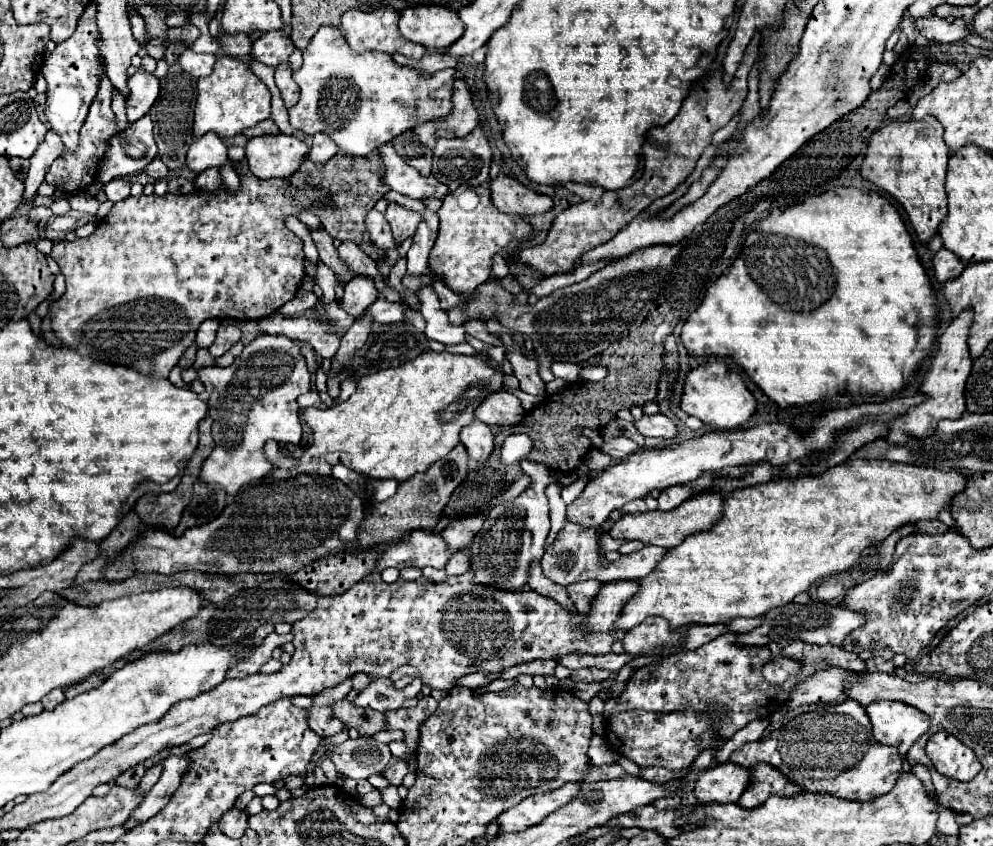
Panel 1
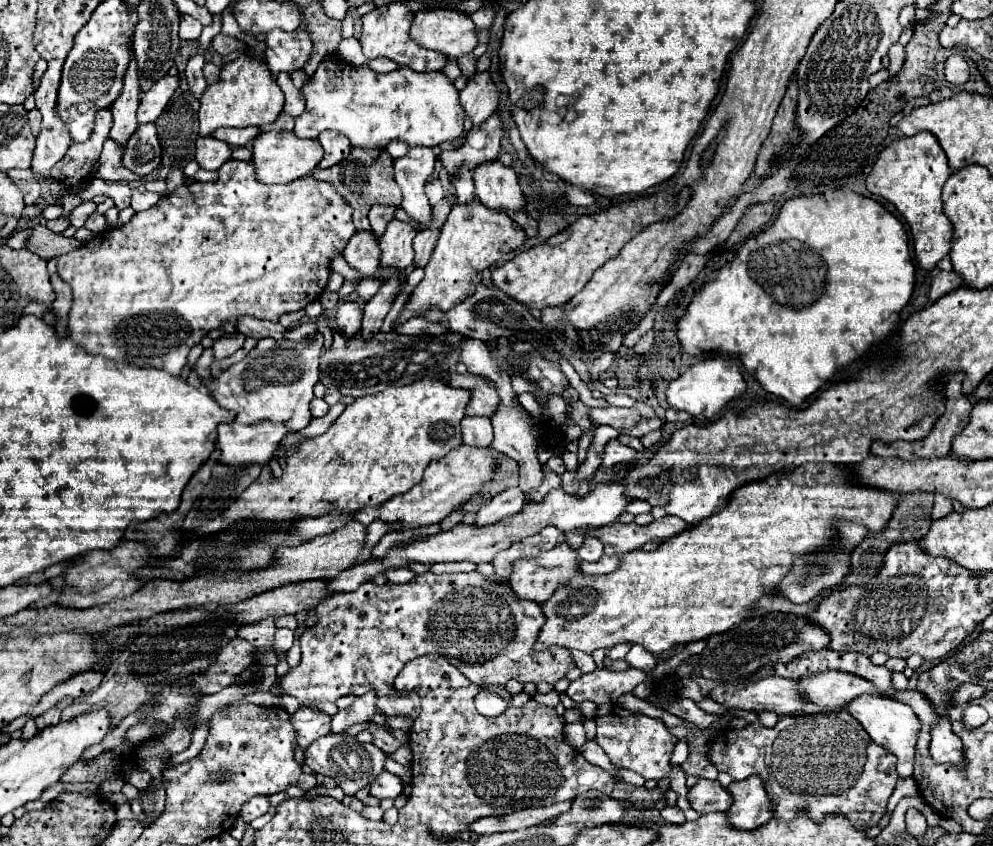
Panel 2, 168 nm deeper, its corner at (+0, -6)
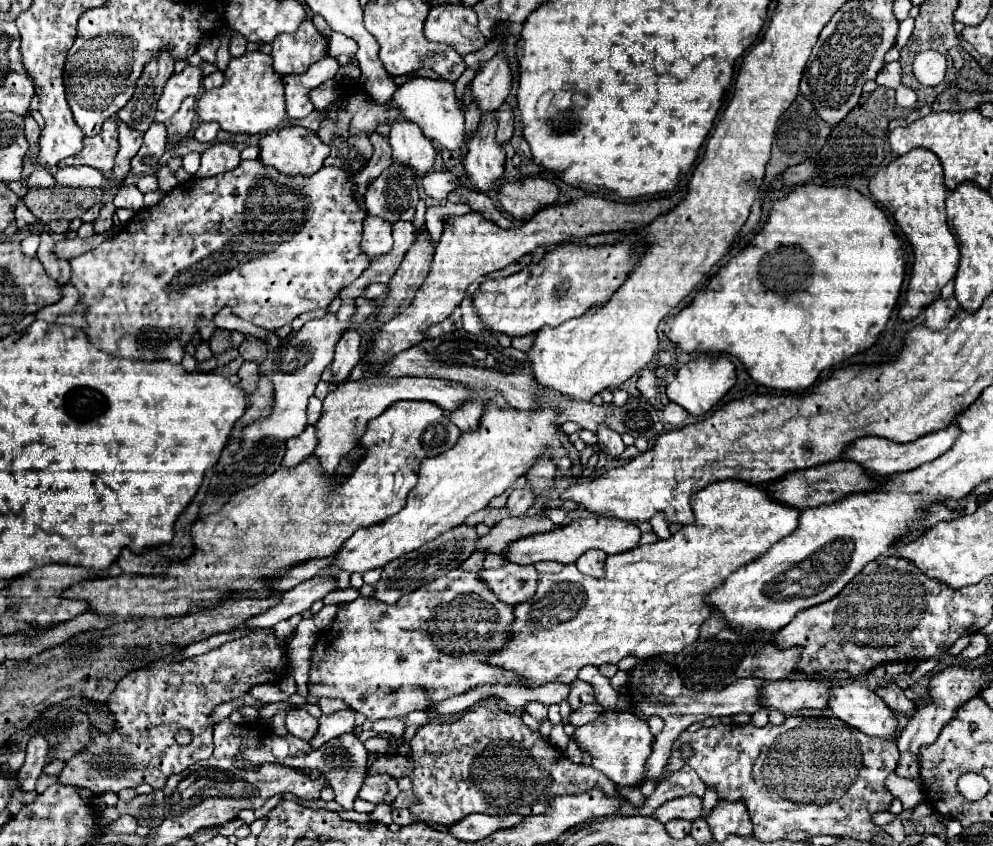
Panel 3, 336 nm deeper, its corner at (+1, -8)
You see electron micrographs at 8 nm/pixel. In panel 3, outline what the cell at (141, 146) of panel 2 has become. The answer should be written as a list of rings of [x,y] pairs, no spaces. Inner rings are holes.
[[[152,123],[150,129],[144,133],[144,143],[140,151],[132,159],[132,173],[134,175],[154,173],[164,151],[166,151],[166,125]]]

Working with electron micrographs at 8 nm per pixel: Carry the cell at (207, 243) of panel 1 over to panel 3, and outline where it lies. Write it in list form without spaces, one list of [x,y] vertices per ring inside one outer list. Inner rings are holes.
[[[254,159],[254,161],[242,161],[234,171],[228,171],[222,175],[214,175],[206,179],[192,177],[190,181],[180,183],[176,189],[172,189],[156,207],[138,211],[134,219],[116,237],[104,241],[94,251],[88,251],[76,259],[70,259],[70,265],[72,265],[70,281],[76,285],[80,299],[86,307],[90,343],[102,349],[104,353],[116,355],[116,357],[180,363],[186,343],[198,331],[196,321],[200,317],[212,319],[222,307],[232,307],[234,315],[266,331],[274,331],[278,327],[290,325],[298,315],[306,311],[328,309],[328,305],[338,297],[338,293],[344,287],[348,287],[354,279],[358,279],[364,273],[364,269],[370,265],[366,253],[360,249],[362,221],[366,215],[368,211],[366,211],[364,201],[356,201],[356,183],[352,181],[352,173],[336,169],[336,167],[322,167],[318,173],[308,175],[308,177],[300,177],[300,175],[292,177],[292,175],[278,173],[276,169],[264,165],[260,159]]]

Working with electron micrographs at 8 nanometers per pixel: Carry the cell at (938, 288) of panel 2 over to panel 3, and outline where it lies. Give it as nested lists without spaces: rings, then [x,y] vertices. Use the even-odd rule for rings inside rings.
[[[938,299],[936,303],[932,303],[924,315],[926,315],[926,321],[930,325],[930,329],[944,329],[944,325],[948,325],[948,321],[958,313],[960,305],[956,299]]]

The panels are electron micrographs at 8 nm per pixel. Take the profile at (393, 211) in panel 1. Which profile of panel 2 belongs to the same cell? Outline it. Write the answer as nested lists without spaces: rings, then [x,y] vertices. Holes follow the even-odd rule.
[[[393,219],[387,225],[387,231],[379,239],[381,247],[381,263],[383,265],[395,265],[399,269],[405,269],[413,263],[413,239],[417,231],[411,223]]]

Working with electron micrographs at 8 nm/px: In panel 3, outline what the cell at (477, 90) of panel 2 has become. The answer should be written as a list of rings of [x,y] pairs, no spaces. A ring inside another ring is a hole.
[[[500,51],[492,59],[484,61],[484,65],[480,65],[472,81],[474,101],[480,105],[482,113],[496,111],[508,97],[510,87],[512,87],[510,63],[504,51]]]

